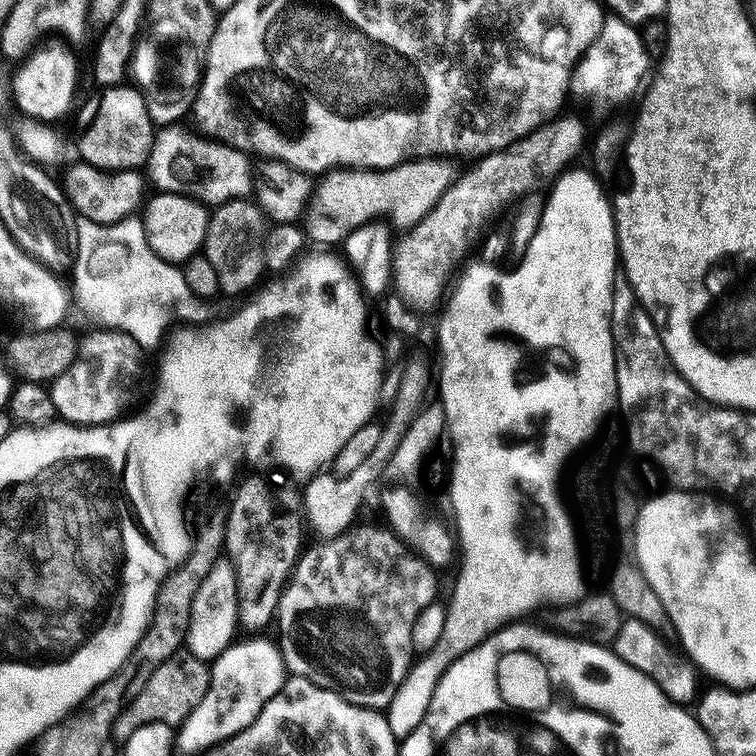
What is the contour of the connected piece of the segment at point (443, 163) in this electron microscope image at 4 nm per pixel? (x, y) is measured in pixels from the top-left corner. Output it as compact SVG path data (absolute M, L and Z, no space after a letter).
M421 156L415 160L406 160L402 164L396 164L393 168L333 168L332 171L323 173L319 177L318 183L314 188L314 197L310 206L310 215L307 217L308 224L306 223L306 236L309 241L312 240L316 246L328 246L324 244L336 244L339 245L344 239L354 230L358 230L363 224L371 224L373 222L383 221L385 218L383 216L388 216L387 223L391 225L393 229L396 228L406 228L404 230L412 230L416 227L416 224L420 220L424 219L428 211L433 208L433 206L438 202L444 194L446 194L448 188L451 188L453 184L456 183L458 179L458 171L456 172L456 160L452 158L445 158L442 156Z

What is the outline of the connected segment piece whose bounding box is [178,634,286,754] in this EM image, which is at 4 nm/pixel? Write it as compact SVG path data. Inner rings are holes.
M252 634L249 640L237 639L221 656L211 661L210 686L206 698L198 702L192 713L178 728L178 748L184 752L202 754L205 749L228 740L241 732L278 694L286 679L284 655L275 639L267 640L264 634Z

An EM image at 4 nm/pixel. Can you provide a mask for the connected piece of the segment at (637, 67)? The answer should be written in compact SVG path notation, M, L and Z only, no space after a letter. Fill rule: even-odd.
M609 15L598 38L594 38L594 42L572 72L571 95L601 96L612 104L618 103L619 100L628 100L636 91L637 93L641 91L649 75L648 65L650 59L641 29L637 25L628 24L620 16ZM640 83L642 83L641 88Z

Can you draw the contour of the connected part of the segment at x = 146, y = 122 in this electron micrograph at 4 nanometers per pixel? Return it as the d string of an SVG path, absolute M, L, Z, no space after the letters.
M135 86L104 88L101 93L100 97L90 97L80 112L84 129L78 139L79 159L106 172L143 169L147 165L154 139L154 125L146 110L144 95Z

